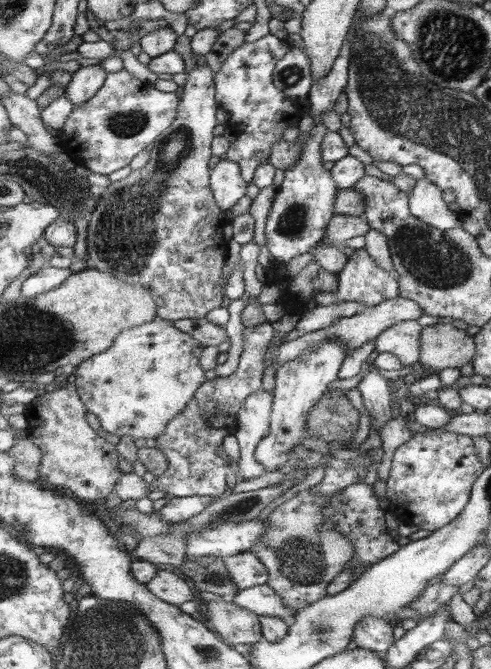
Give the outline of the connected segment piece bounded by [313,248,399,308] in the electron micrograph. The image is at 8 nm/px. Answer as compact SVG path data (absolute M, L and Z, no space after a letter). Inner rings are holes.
M365 248L355 249L355 253L349 256L344 268L337 274L338 288L334 294L328 292L315 292L313 300L320 306L328 306L335 302L356 301L364 303L370 308L381 302L399 296L399 282L397 275L380 268Z

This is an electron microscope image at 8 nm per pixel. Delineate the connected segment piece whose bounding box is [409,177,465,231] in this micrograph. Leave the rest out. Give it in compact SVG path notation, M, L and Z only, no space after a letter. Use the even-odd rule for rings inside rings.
M425 177L416 180L414 189L409 193L409 210L430 226L450 230L464 226L457 212L450 210L444 202L443 191L426 181Z

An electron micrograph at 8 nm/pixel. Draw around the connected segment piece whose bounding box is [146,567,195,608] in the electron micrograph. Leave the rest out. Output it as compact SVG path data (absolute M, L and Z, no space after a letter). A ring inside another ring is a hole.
M162 567L161 572L156 574L146 586L158 599L179 608L180 604L194 601L195 598L194 592L190 590L184 579L184 576L178 572Z

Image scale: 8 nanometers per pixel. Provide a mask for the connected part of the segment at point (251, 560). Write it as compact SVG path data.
M250 552L226 556L222 561L228 575L232 577L232 583L240 590L253 588L256 585L266 585L268 582L266 567Z

